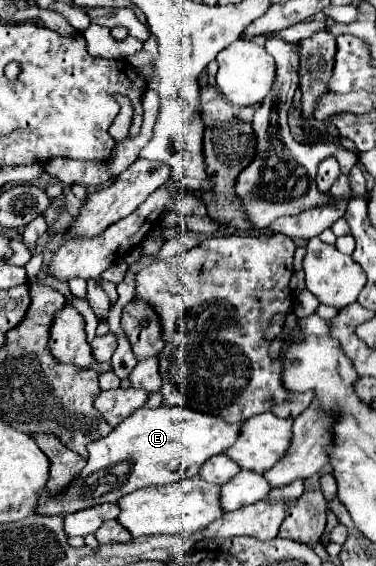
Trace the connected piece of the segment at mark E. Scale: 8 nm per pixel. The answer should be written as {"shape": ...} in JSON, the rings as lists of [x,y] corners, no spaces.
{"shape":[[[142,407],[124,419],[108,437],[90,443],[88,463],[80,475],[56,497],[42,491],[36,513],[68,515],[86,507],[114,503],[126,493],[148,485],[170,485],[178,479],[194,477],[212,455],[224,453],[236,443],[242,423],[230,425],[218,415],[204,415],[190,407]]]}

